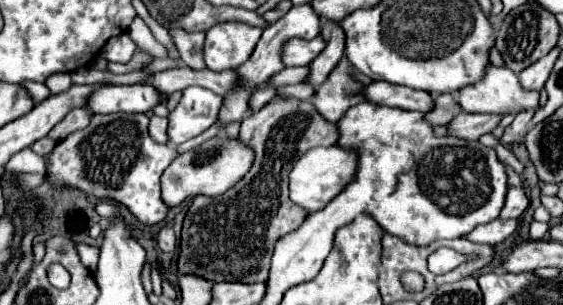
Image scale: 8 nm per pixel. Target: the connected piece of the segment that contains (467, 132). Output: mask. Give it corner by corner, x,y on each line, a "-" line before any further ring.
461,111
447,125
447,129
449,129
447,135
459,137
465,141
477,141
481,135
491,133
499,121
501,121
501,117
497,117
497,115
479,115
479,113

